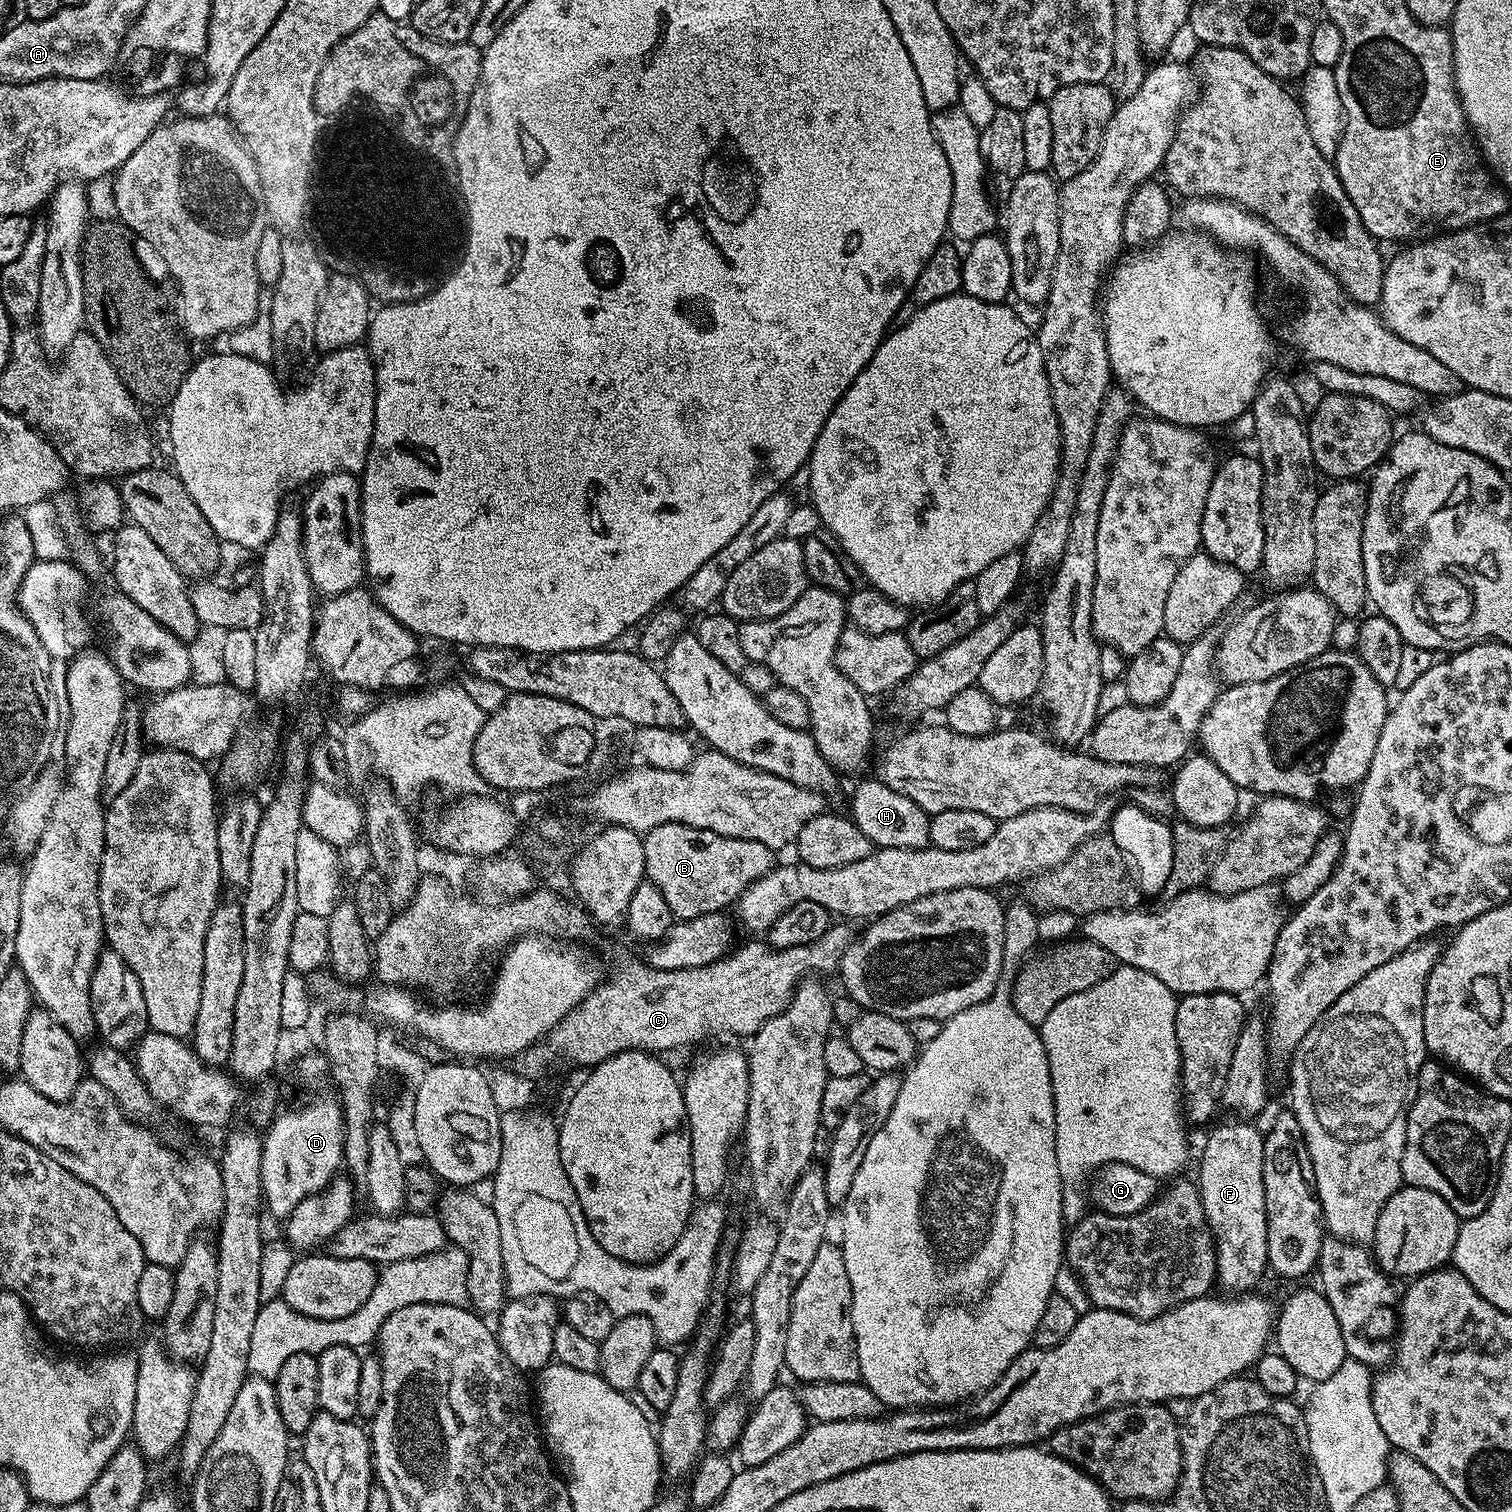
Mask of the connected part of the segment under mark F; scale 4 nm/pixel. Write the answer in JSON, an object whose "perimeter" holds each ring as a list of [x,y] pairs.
{"perimeter":[[[1232,1118],[1229,1124],[1220,1124],[1208,1136],[1208,1141],[1204,1144],[1204,1153],[1200,1156],[1200,1180],[1198,1187],[1202,1198],[1202,1210],[1208,1219],[1208,1229],[1216,1241],[1216,1279],[1219,1287],[1224,1287],[1228,1294],[1248,1294],[1260,1280],[1263,1272],[1269,1271],[1268,1267],[1268,1243],[1266,1242],[1266,1190],[1262,1186],[1262,1158],[1264,1157],[1264,1132],[1256,1129],[1255,1123],[1249,1122],[1244,1118]]]}

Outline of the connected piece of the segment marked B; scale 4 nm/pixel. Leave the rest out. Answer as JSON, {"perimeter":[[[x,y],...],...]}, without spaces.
{"perimeter":[[[689,824],[654,826],[654,830],[643,833],[643,838],[646,854],[644,874],[647,883],[662,890],[662,898],[666,898],[666,906],[670,906],[676,920],[693,920],[711,912],[724,912],[727,904],[728,907],[735,905],[751,884],[771,872],[774,867],[773,849],[762,846],[762,842],[719,836],[710,830],[692,828]]]}

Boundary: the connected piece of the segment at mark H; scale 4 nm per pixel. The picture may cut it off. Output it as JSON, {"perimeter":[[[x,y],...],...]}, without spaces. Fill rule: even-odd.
{"perimeter":[[[883,779],[864,780],[852,792],[850,819],[870,838],[876,848],[927,848],[930,844],[930,816],[910,798],[890,790]]]}

